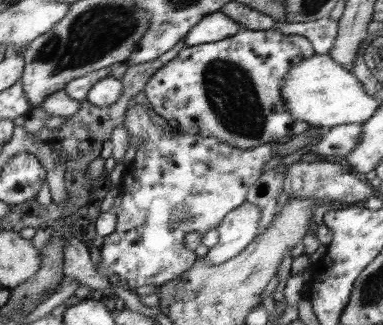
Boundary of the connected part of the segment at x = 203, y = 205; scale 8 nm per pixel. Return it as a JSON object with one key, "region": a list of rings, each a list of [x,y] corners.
{"region":[[[136,104],[127,109],[124,121],[129,138],[139,139],[139,147],[120,182],[119,194],[123,197],[120,206],[114,209],[117,216],[115,231],[104,237],[105,241],[100,248],[101,263],[96,265],[96,270],[105,278],[112,274],[118,275],[134,291],[141,285],[165,285],[181,277],[198,262],[194,251],[185,247],[185,236],[193,232],[205,234],[216,229],[232,209],[247,202],[249,188],[261,178],[265,165],[275,158],[275,145],[279,143],[242,149],[208,136],[183,135],[176,129],[175,133],[161,131],[153,123],[145,104]]]}

